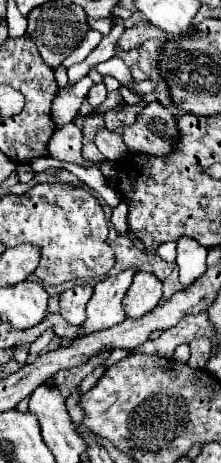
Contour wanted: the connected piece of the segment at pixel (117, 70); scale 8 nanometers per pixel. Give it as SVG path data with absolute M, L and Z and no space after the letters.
M112 57L112 59L108 59L108 61L104 61L104 63L98 63L96 65L96 71L100 73L100 75L112 75L112 77L116 77L122 85L128 85L128 87L134 87L134 77L132 77L132 73L130 73L130 67L120 59L120 57Z

